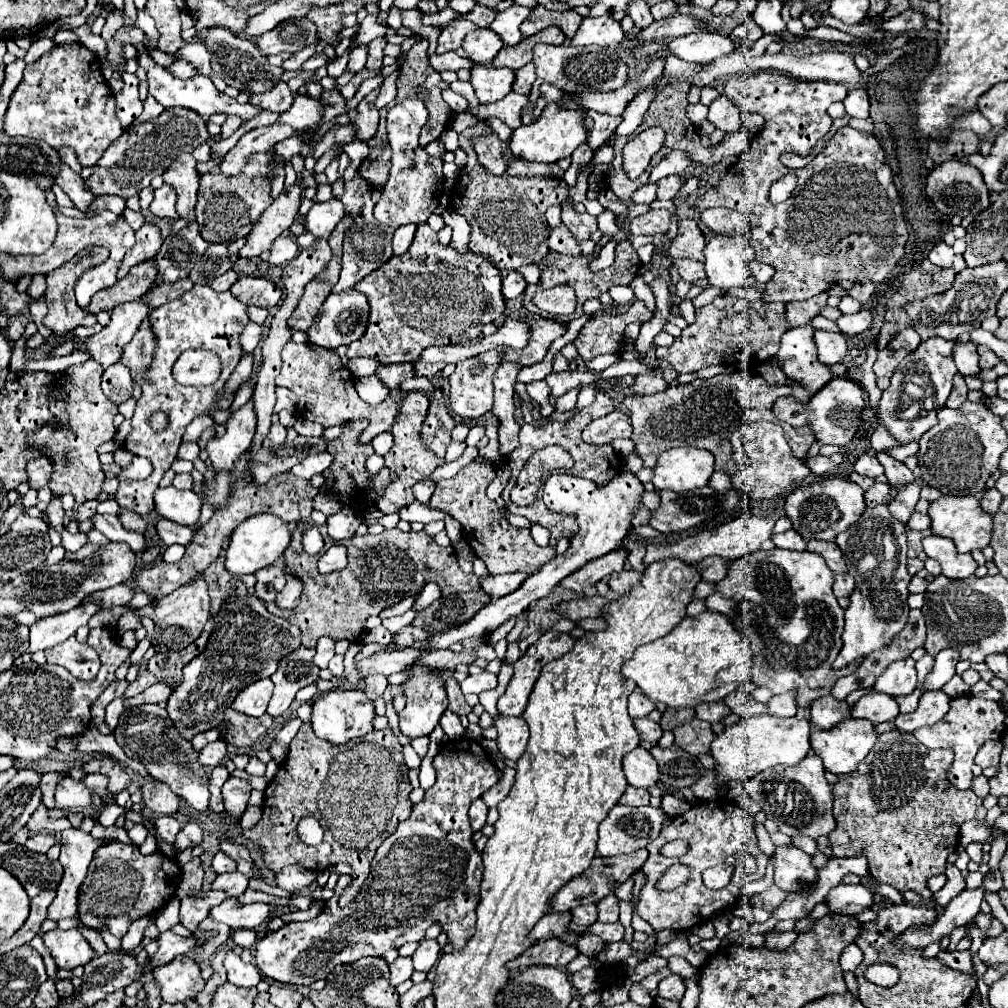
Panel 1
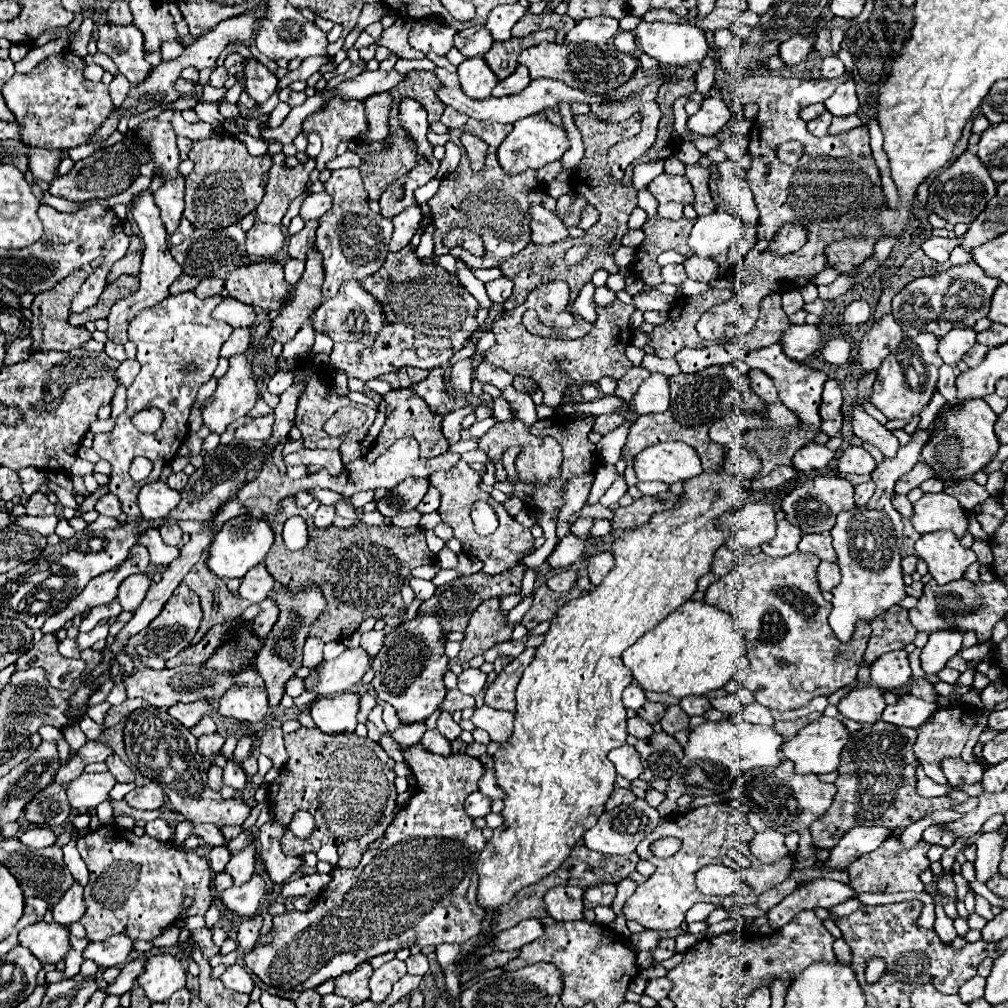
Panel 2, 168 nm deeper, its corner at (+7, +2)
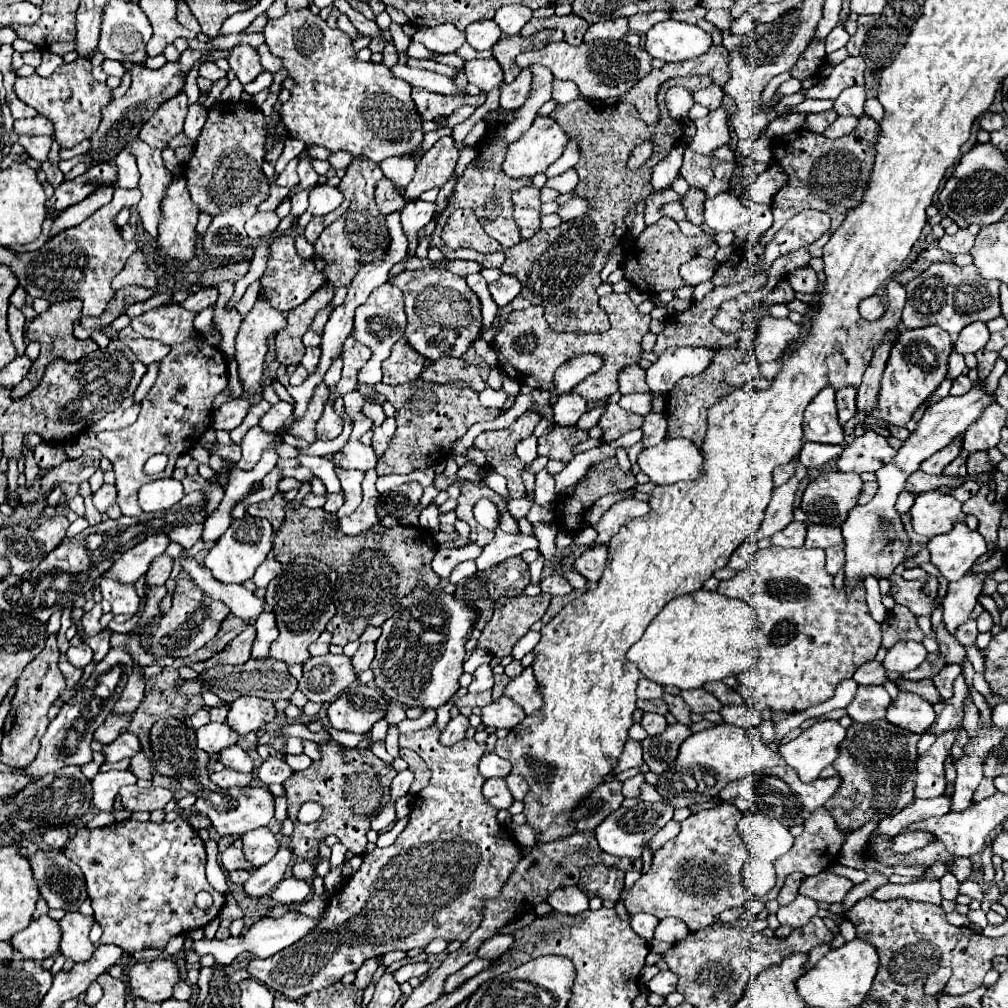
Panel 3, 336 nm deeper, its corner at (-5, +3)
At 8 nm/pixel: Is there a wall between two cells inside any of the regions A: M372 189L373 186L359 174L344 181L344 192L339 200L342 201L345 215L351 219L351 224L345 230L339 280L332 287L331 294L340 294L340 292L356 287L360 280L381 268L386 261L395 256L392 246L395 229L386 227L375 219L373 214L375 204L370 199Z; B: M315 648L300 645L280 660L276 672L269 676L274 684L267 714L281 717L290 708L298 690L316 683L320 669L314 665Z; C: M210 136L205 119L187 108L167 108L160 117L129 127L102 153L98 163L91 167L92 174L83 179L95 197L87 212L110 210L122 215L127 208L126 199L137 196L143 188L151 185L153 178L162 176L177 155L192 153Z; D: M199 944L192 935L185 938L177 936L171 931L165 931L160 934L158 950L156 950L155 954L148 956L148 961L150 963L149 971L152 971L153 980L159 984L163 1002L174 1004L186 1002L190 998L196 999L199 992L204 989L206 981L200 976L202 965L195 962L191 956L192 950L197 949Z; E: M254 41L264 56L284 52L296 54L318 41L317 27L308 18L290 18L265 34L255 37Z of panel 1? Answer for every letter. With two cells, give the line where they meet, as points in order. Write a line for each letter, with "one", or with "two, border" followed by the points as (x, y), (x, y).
A: one
B: one
C: two, border (95, 197), (103, 194), (115, 194), (125, 199)
D: two, border (190, 955), (185, 953), (175, 956), (169, 962), (159, 965), (152, 971)
E: one

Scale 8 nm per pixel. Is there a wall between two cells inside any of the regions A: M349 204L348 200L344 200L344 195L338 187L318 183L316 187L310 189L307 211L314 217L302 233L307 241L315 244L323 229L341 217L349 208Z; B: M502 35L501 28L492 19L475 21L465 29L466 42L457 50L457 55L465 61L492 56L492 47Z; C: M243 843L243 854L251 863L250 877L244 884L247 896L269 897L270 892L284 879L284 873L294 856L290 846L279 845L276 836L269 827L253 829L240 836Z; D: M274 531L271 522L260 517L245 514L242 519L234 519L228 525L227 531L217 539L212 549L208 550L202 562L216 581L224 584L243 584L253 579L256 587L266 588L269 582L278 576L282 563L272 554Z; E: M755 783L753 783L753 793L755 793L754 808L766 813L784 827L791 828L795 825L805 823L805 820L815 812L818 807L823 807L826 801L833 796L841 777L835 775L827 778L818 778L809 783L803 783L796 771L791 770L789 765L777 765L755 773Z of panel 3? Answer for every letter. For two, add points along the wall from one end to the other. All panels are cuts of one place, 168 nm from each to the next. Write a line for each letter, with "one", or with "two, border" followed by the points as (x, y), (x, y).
A: two, border (343, 199), (329, 213), (314, 216)
B: two, border (467, 41), (469, 45), (479, 51), (485, 49), (490, 51)
C: two, border (280, 846), (269, 860), (261, 866), (254, 868)
D: two, border (270, 552), (256, 567), (252, 578)
E: one

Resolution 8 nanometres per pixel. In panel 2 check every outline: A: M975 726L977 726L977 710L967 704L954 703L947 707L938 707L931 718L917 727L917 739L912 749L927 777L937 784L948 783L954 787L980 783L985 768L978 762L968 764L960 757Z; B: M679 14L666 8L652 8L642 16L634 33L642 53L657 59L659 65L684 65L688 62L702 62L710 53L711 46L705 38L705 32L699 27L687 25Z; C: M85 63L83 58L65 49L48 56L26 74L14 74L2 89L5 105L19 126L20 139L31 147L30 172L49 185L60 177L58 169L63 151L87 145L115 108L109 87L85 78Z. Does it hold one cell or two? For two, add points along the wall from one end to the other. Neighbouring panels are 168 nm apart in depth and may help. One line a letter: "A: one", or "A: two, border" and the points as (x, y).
A: two, border (959, 757), (948, 758), (941, 765), (942, 772), (948, 782)
B: two, border (642, 19), (668, 22), (681, 21)
C: two, border (31, 147), (45, 147), (62, 151)

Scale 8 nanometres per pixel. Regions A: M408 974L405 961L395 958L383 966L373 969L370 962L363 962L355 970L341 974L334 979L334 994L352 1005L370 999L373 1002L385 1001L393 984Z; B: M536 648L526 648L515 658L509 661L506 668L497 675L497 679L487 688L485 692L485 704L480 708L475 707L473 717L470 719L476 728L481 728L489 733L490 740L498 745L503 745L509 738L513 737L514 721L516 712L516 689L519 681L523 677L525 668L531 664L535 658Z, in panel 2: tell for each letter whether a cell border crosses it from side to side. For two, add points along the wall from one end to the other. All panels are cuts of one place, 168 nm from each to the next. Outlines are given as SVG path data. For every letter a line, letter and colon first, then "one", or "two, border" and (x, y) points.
A: two, border (374, 969), (368, 980), (370, 998)
B: two, border (484, 705), (508, 710), (513, 713)

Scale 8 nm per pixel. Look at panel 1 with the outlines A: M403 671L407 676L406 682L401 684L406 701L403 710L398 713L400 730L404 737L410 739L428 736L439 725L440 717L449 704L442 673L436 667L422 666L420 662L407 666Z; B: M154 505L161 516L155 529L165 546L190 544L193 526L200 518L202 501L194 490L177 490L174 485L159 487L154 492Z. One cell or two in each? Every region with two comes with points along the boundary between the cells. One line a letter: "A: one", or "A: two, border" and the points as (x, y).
A: one
B: two, border (162, 519), (169, 519), (192, 528)

